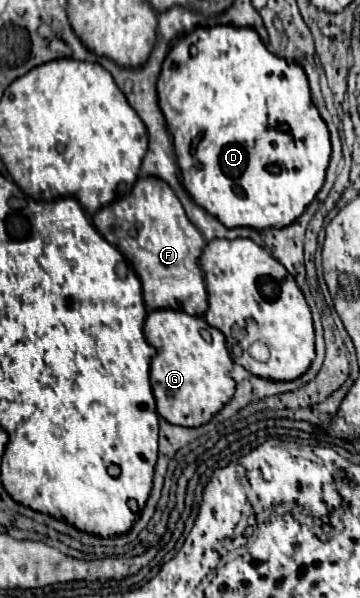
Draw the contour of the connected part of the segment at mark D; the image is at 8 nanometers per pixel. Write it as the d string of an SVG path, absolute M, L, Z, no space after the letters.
M215 26L215 28L197 28L189 34L185 34L183 38L177 40L177 44L171 48L171 52L167 54L165 62L163 62L163 70L157 82L157 90L159 90L159 106L165 114L167 120L167 128L173 136L173 144L175 144L175 152L177 152L177 164L181 170L181 178L183 178L183 186L187 188L187 192L191 194L191 198L205 208L207 212L211 212L211 216L215 216L221 224L225 224L227 228L239 228L239 226L249 226L255 230L263 230L263 228L285 228L287 224L293 224L305 210L307 206L315 200L319 188L323 186L325 180L325 170L329 164L329 156L331 156L331 142L329 142L329 130L323 122L323 118L319 116L313 100L311 100L311 92L309 92L309 82L307 76L303 72L303 68L295 62L287 62L275 54L271 54L259 34L253 28L235 28L235 26Z

